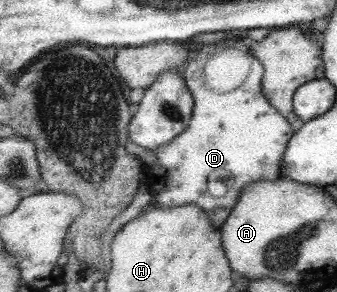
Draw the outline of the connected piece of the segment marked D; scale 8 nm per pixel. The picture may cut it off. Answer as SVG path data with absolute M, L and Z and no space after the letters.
M242 38L224 40L215 44L203 45L204 48L190 53L189 60L180 69L185 79L185 85L193 97L193 113L184 132L166 145L154 150L154 165L148 168L147 187L151 193L151 201L156 208L172 209L176 206L195 204L204 211L206 219L219 228L229 217L237 202L238 191L248 184L262 182L262 180L276 180L281 177L282 156L290 137L296 133L292 126L270 104L261 93L261 78L264 76L264 67L261 62L247 49L247 41Z

